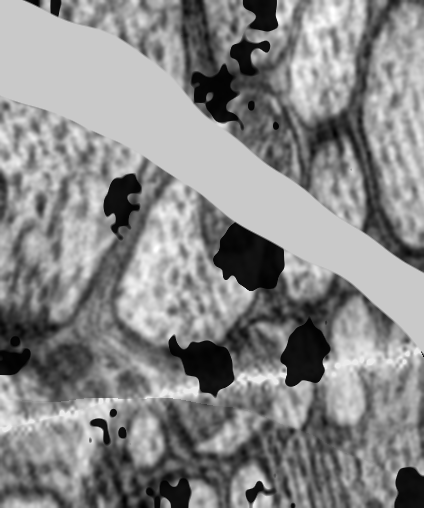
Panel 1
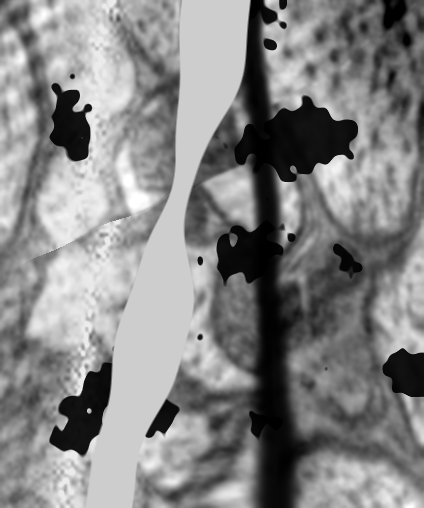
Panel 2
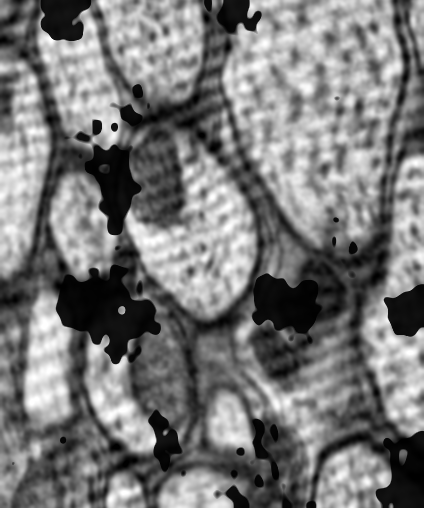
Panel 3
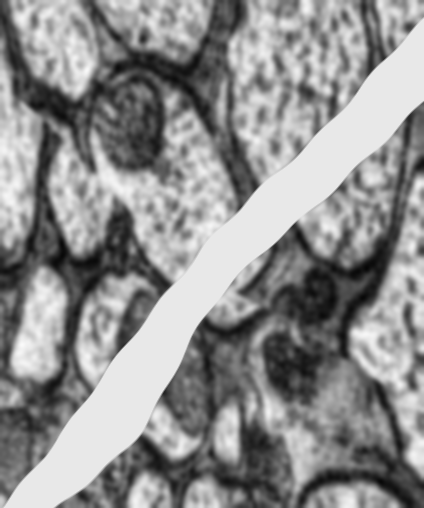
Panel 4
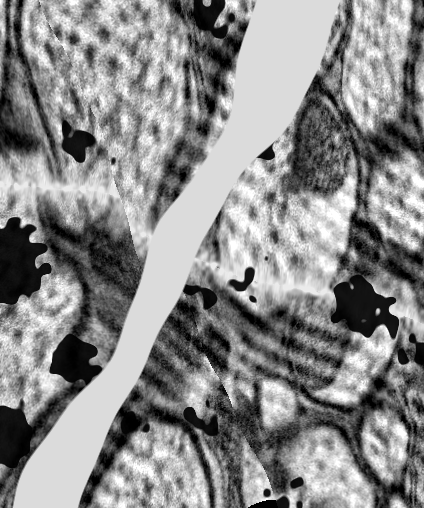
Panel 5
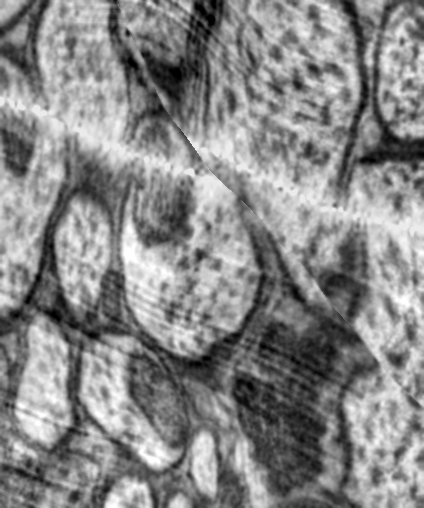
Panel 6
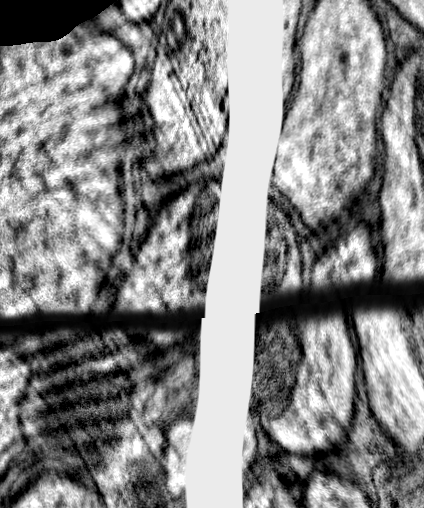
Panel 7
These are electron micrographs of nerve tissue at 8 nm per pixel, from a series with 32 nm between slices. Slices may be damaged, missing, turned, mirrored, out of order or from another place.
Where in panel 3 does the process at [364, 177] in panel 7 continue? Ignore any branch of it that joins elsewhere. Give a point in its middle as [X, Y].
[90, 109]

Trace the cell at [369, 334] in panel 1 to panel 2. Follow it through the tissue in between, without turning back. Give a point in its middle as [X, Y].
[56, 318]

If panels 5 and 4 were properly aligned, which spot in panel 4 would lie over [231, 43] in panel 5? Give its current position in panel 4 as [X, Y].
[167, 70]

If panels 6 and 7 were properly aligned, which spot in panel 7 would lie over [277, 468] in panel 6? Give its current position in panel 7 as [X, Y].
[88, 438]

